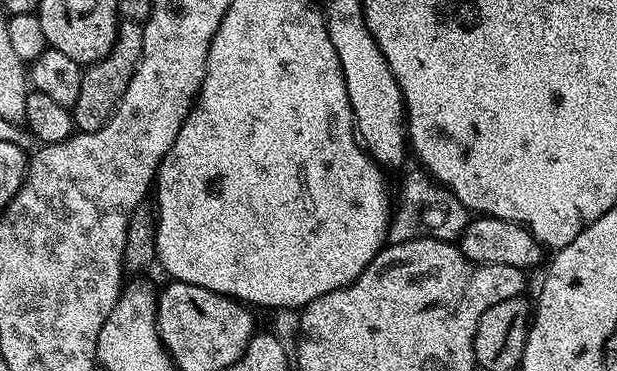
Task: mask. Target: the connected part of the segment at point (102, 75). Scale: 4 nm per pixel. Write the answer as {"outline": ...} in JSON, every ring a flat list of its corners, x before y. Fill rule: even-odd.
{"outline":[[125,21,118,26,115,45,107,57,97,63,88,64,82,70,83,85,79,85,79,101,71,108,74,128,78,132,98,131,107,125,117,108,117,102,127,93,127,85,135,73,138,61,141,60,143,49,143,26,137,21]]}

